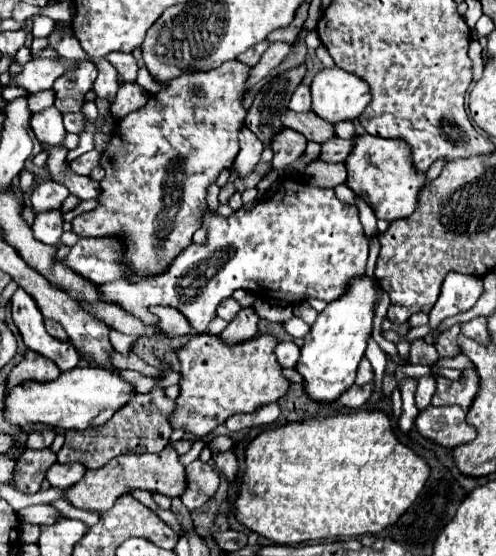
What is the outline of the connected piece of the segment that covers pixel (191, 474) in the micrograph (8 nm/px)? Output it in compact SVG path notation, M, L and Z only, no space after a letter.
M200 459L192 461L186 467L186 473L188 473L188 489L180 499L190 511L194 511L194 509L200 509L214 495L214 491L218 489L220 477L210 463L202 463Z

